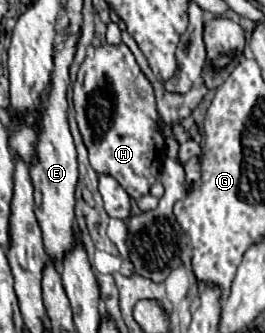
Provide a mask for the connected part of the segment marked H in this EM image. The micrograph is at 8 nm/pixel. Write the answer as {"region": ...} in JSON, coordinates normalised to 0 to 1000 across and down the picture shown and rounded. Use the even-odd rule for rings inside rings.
{"region":[[[457,126],[442,138],[389,132],[351,144],[351,156],[321,174],[291,216],[291,240],[275,252],[275,312],[291,336],[291,372],[298,396],[313,408],[321,444],[336,456],[336,486],[358,505],[366,523],[419,523],[464,571],[494,595],[525,595],[562,577],[570,553],[600,529],[600,505],[615,492],[615,450],[623,450],[623,414],[608,402],[608,348],[585,318],[585,282],[577,258],[555,240],[555,228],[532,216],[525,192],[509,186],[509,168],[494,150]]]}

